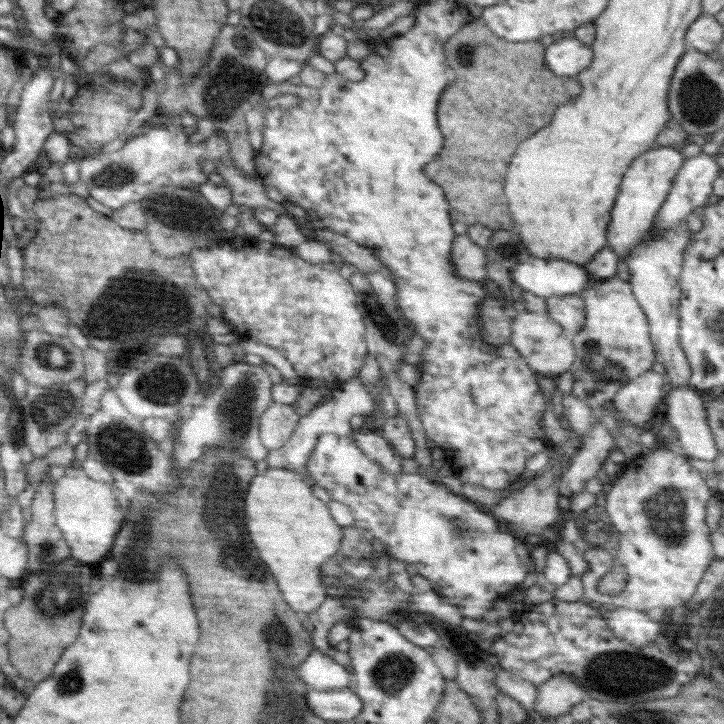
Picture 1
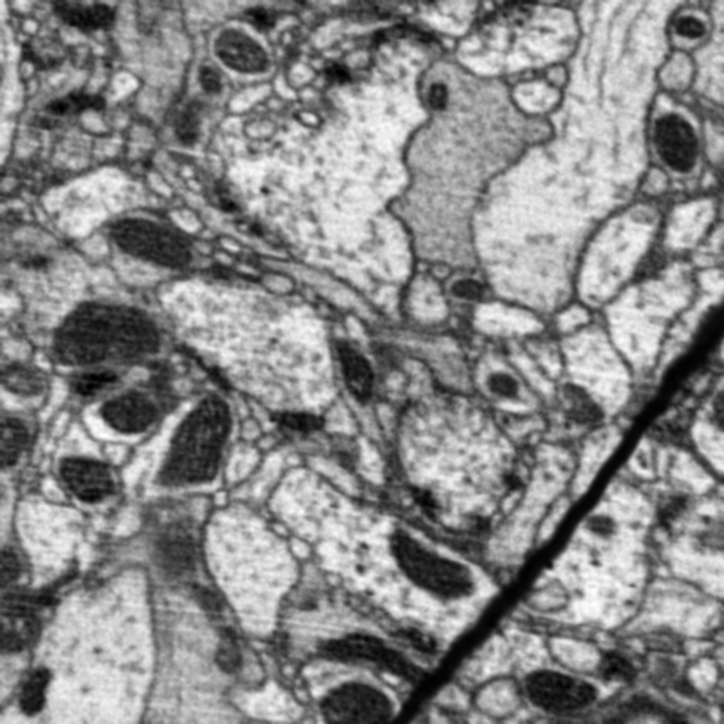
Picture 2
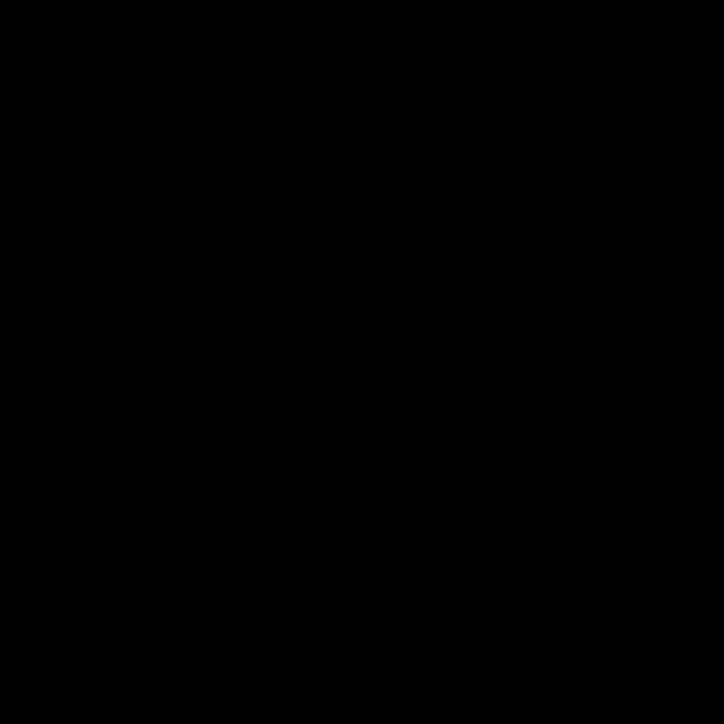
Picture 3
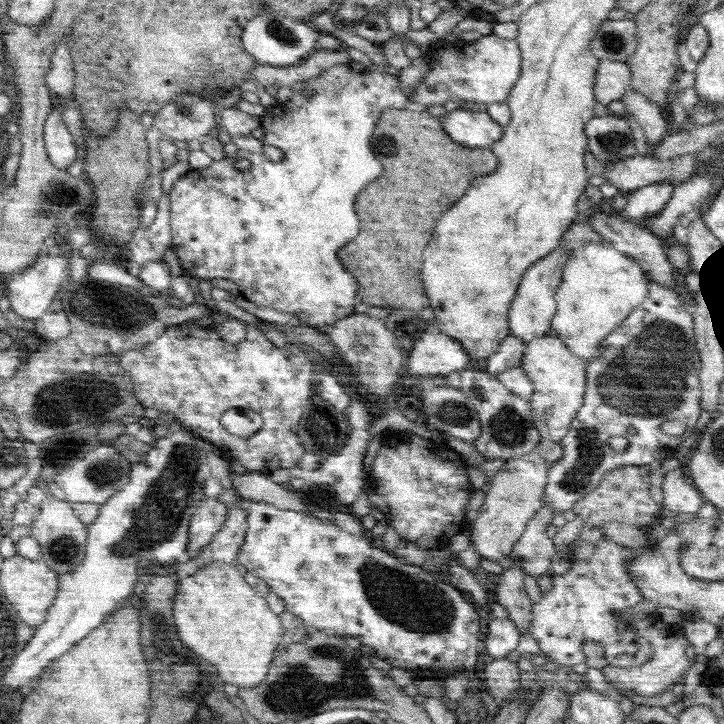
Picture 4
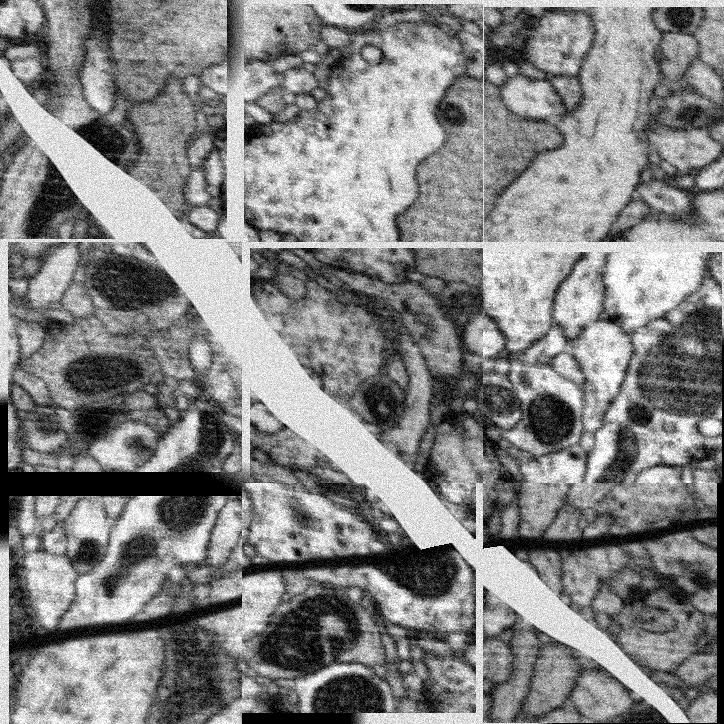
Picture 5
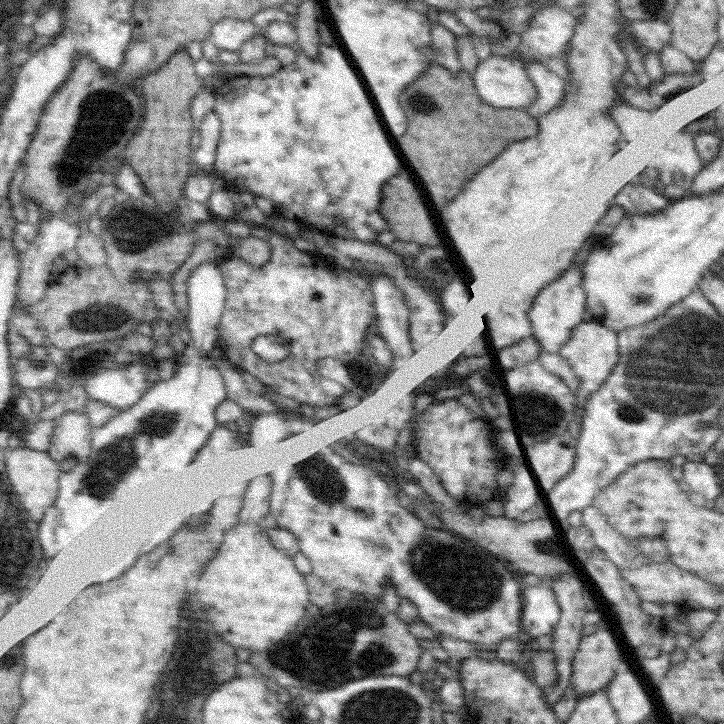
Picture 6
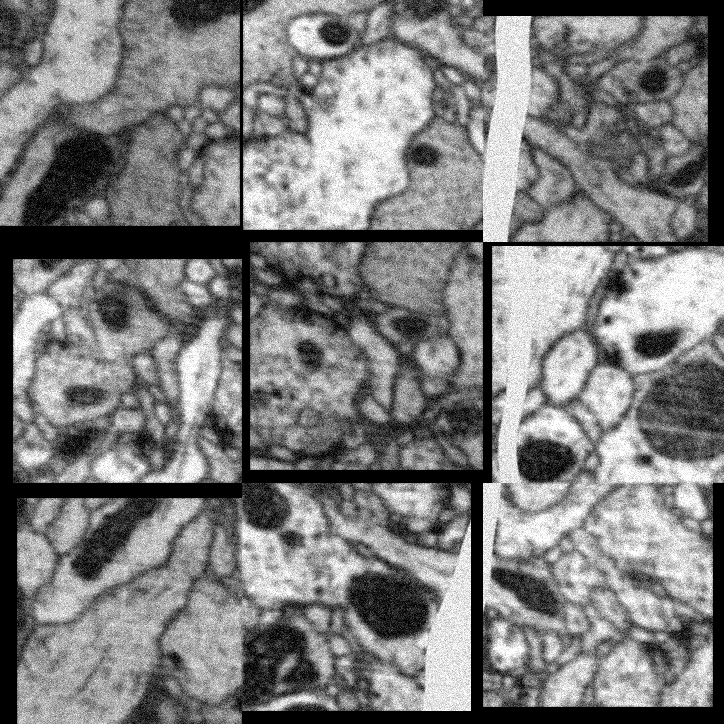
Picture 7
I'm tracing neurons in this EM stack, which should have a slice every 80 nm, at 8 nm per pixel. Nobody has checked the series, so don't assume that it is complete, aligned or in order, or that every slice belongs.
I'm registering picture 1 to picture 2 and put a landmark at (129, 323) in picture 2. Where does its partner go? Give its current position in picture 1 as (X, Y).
(166, 296)

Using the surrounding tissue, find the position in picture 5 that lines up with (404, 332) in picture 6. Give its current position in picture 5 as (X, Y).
(426, 368)

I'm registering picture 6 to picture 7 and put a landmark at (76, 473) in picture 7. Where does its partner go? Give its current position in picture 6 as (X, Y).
(85, 391)

